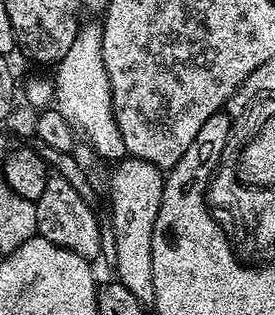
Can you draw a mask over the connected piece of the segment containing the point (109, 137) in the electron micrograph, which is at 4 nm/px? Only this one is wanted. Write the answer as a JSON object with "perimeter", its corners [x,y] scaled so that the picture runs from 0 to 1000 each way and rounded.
{"perimeter":[[[302,73],[276,108],[273,133],[251,149],[244,171],[204,203],[211,232],[193,235],[189,254],[204,270],[204,305],[218,327],[222,352],[236,356],[255,390],[287,422],[298,419],[327,441],[327,457],[396,514],[462,505],[465,486],[451,463],[451,438],[436,429],[436,400],[422,400],[422,362],[407,349],[407,292],[393,260],[393,222],[378,222],[378,171],[371,168],[371,79]]]}

